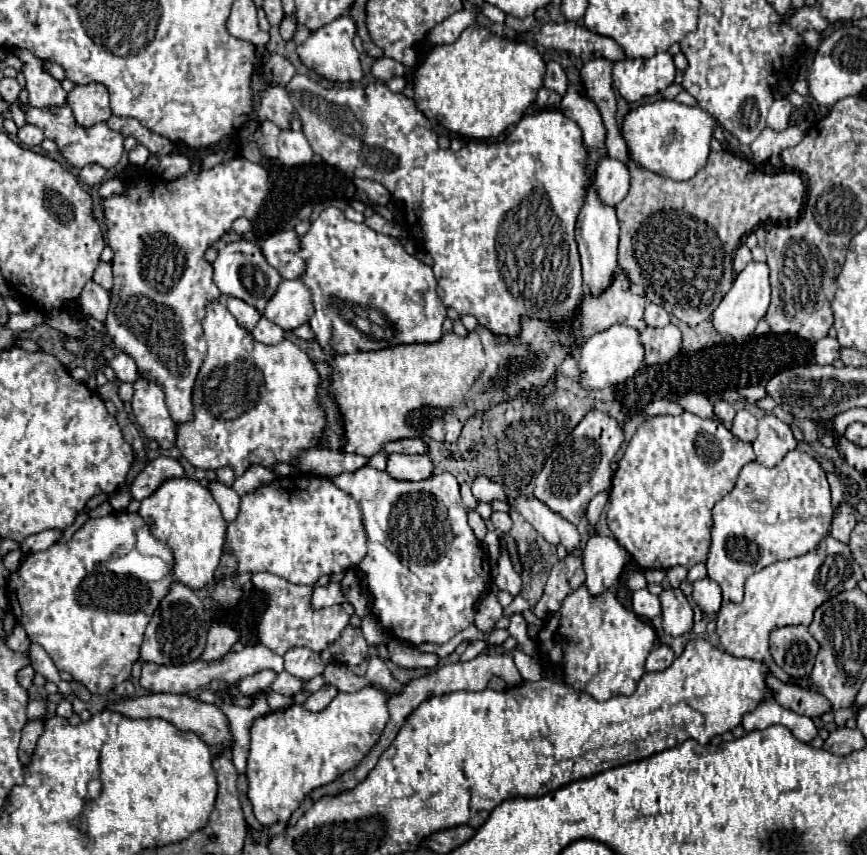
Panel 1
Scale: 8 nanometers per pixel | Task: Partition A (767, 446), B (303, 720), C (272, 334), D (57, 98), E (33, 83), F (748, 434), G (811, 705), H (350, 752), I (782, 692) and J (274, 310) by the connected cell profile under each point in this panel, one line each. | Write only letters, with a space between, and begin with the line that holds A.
A
B H
C
D E
F
G I
J

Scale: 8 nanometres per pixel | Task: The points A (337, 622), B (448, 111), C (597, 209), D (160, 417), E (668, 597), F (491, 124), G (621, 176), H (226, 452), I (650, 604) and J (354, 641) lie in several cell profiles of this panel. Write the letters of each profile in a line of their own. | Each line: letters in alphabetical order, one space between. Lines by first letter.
A
B F
C
D
E
G
H
I
J

